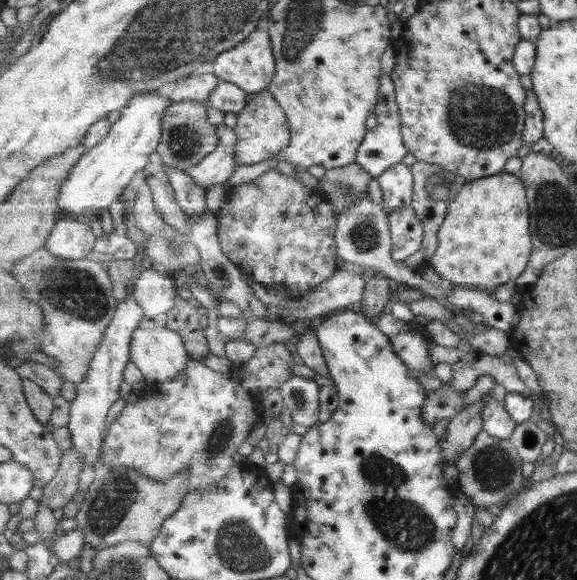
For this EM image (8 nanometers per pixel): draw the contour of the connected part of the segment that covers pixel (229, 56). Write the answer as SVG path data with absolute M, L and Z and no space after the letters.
M259 29L249 35L245 42L238 44L231 50L222 52L214 60L212 73L221 80L237 84L249 94L259 93L269 88L276 75L276 60L270 32Z

